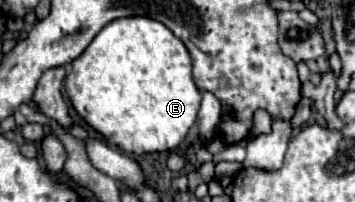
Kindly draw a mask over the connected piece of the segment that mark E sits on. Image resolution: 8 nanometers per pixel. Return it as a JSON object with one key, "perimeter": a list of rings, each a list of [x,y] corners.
{"perimeter":[[[122,17],[110,21],[72,63],[66,75],[66,93],[76,113],[104,139],[126,153],[164,153],[174,151],[198,119],[202,91],[192,77],[192,57],[184,43],[160,21],[150,17]]]}

